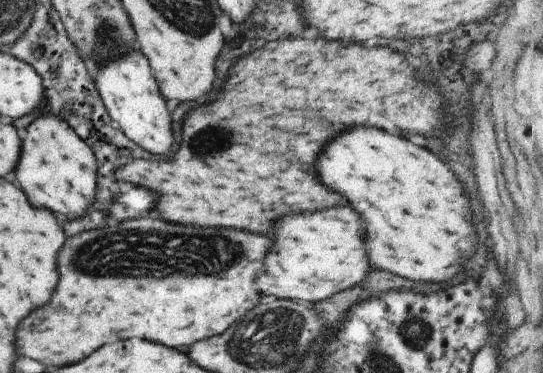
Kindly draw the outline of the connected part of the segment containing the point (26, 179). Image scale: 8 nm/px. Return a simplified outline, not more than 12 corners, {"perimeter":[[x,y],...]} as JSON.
{"perimeter":[[44,113],[16,179],[32,205],[68,219],[96,199],[92,147]]}

